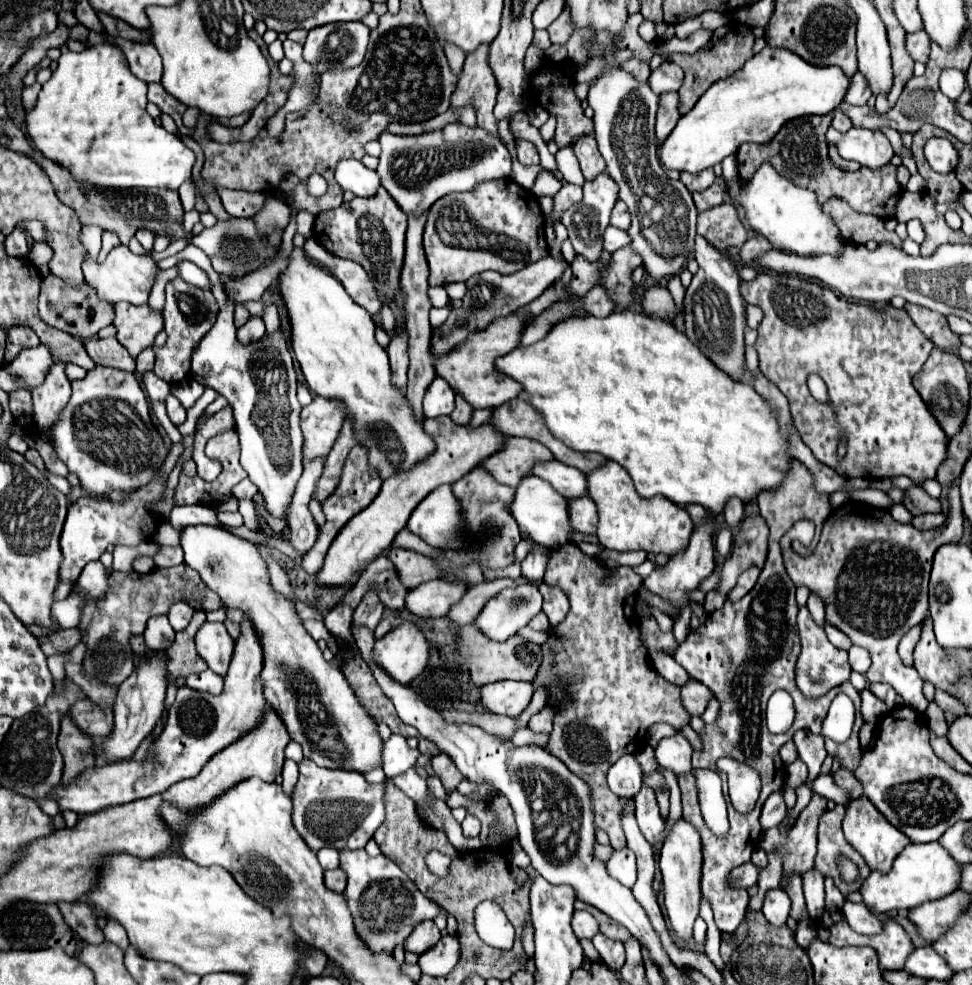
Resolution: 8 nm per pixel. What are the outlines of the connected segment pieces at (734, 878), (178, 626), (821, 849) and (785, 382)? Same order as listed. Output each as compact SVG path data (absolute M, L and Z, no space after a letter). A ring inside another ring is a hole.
M747 862L747 864L741 864L729 872L727 884L731 888L749 888L749 886L757 884L757 876L759 876L759 868L755 864Z
M175 602L171 608L169 608L169 622L171 622L171 626L175 628L175 630L183 630L187 624L189 624L189 620L191 620L191 616L193 616L193 608L189 606L189 604L185 604L185 602Z
M833 808L823 812L819 818L819 842L817 842L817 858L815 858L815 868L823 874L823 876L831 876L835 880L835 886L841 890L843 896L857 892L861 888L861 884L865 882L865 878L869 876L869 866L865 864L863 856L859 856L859 852L853 850L853 846L845 840L843 830L841 830L841 822L845 816L845 808ZM839 854L849 854L851 860L859 866L859 878L855 884L847 886L841 878L839 878L839 870L837 870L837 856Z
M761 272L751 284L741 282L741 294L747 304L755 304L763 310L755 342L759 370L787 396L795 428L821 464L827 464L843 478L909 476L915 482L935 478L947 452L947 436L911 384L935 344L919 332L905 310L897 310L891 304L885 310L853 304L833 290L805 282L799 276L769 272ZM813 372L825 380L831 404L821 404L809 394L807 376ZM839 434L847 436L847 456L843 456L843 460L837 456Z

